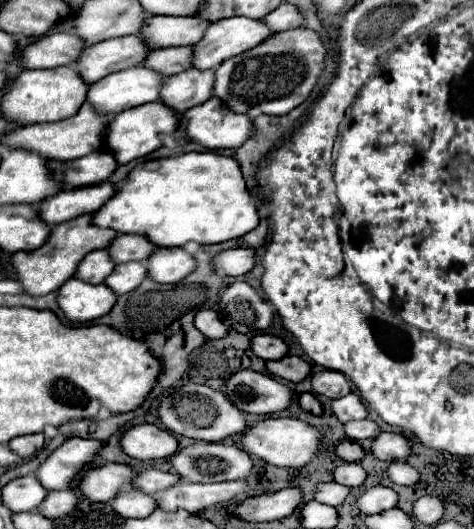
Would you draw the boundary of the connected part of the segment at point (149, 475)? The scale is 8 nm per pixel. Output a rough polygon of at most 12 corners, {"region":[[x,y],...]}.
{"region":[[145,470],[133,488],[155,494],[181,480],[177,474]]}

